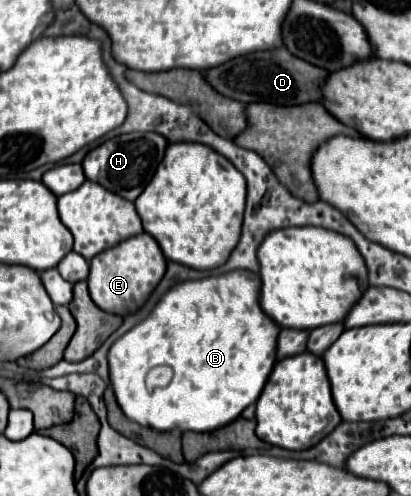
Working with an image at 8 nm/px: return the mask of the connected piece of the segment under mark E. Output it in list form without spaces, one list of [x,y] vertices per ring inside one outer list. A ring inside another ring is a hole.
[[[149,233],[129,237],[91,259],[91,271],[87,277],[91,299],[99,309],[107,313],[129,315],[137,311],[147,301],[151,291],[159,285],[161,277],[165,275],[165,263],[167,259]]]

